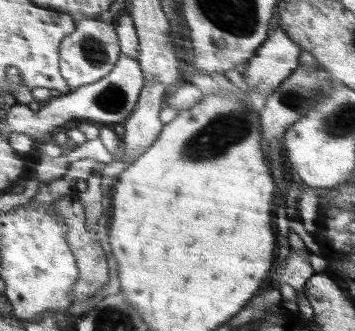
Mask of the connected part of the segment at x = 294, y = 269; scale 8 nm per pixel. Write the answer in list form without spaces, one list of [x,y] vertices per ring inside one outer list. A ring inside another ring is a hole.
[[[307,249],[309,254],[302,256],[297,252],[291,250],[285,261],[281,266],[278,266],[277,272],[274,274],[273,282],[280,284],[288,284],[294,289],[302,289],[308,279],[311,278],[316,272],[312,269],[312,265],[309,263],[309,256],[312,252]]]

